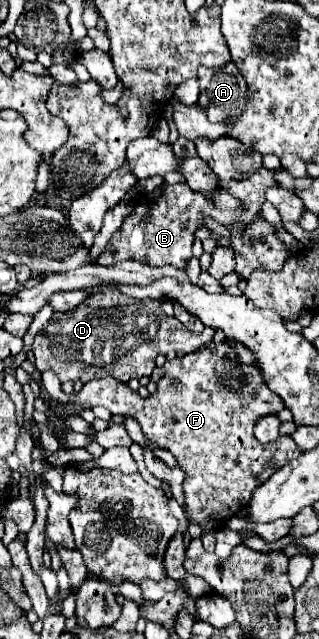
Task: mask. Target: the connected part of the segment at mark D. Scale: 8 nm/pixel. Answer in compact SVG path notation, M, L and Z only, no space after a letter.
M101 288L95 290L85 302L81 302L75 310L71 312L55 312L49 320L49 324L35 336L33 342L33 356L35 356L35 366L39 372L53 370L61 382L89 382L93 378L117 378L119 382L129 382L131 378L143 378L151 376L155 368L155 358L159 354L167 352L197 352L197 348L203 348L211 344L215 330L205 328L201 334L193 334L179 320L173 316L167 316L161 310L161 304L157 300L131 300L125 294L121 294L115 288Z

